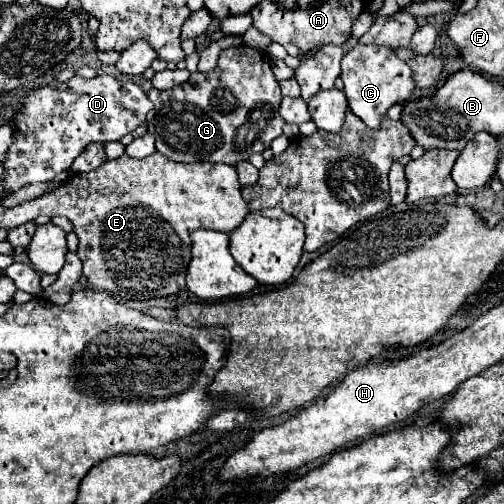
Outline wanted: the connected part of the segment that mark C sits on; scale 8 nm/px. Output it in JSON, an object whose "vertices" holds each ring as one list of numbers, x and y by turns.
{"vertices":[[357,44,341,62,341,78,345,82,345,96,353,114,357,114,369,128,379,128,387,108,411,98,415,88,411,80,411,68,397,60,393,48,385,46,361,46]]}

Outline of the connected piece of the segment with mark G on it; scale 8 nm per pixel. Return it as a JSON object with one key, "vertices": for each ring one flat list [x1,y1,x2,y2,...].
{"vertices":[[231,46,221,52,219,62,213,72,201,74,195,72,191,78,171,90,151,90,149,100,155,104,155,110,147,116,149,132,155,134,157,152,177,162,225,162,237,166,243,160,249,160,251,154,261,154,265,148,271,148,271,140,283,134,285,120,279,116,281,88,273,76,269,54,263,50,245,50,243,46]]}

